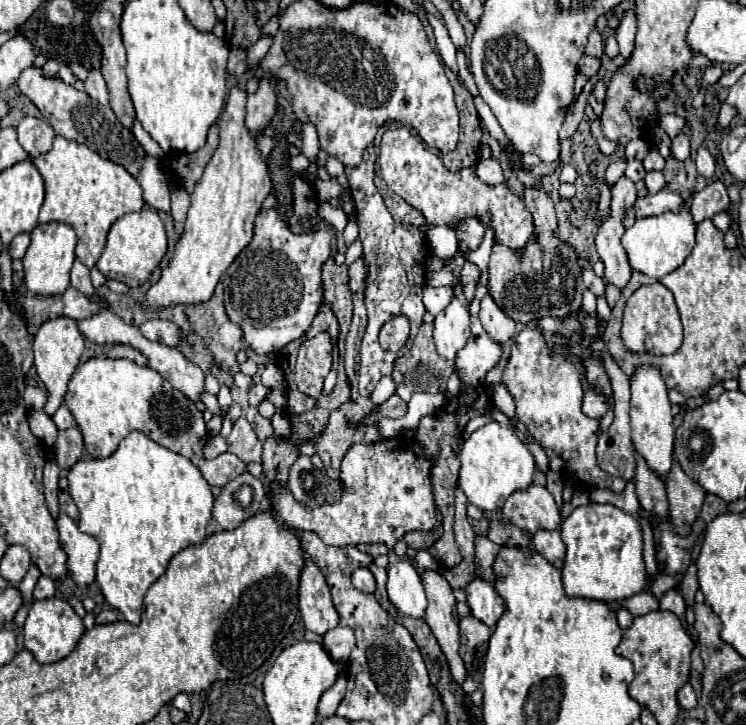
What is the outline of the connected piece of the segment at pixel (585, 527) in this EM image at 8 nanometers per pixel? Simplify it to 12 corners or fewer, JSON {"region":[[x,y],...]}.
{"region":[[613,504],[561,524],[567,596],[647,592],[643,534]]}

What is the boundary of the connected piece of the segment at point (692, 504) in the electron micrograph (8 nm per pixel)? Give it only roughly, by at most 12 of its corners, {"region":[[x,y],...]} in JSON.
{"region":[[677,460],[665,476],[669,518],[689,534],[705,490]]}

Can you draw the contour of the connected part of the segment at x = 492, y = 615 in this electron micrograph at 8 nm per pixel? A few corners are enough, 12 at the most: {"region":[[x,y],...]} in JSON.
{"region":[[479,576],[465,588],[471,614],[495,628],[507,606]]}

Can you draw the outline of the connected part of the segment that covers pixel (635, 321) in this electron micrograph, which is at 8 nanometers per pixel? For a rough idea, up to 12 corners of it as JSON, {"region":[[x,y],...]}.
{"region":[[641,286],[621,328],[633,352],[673,354],[683,342],[673,294]]}

